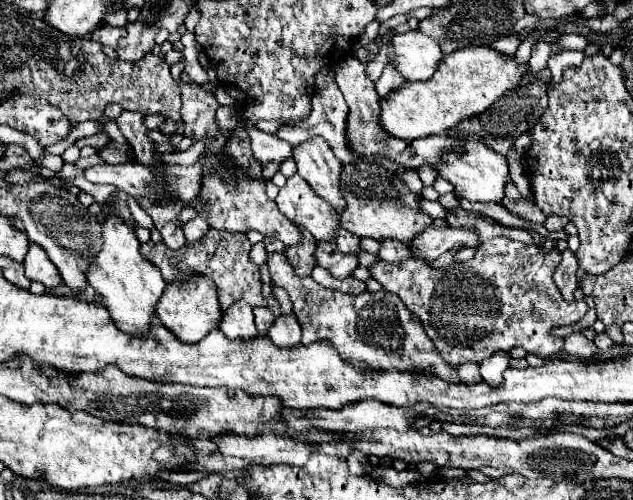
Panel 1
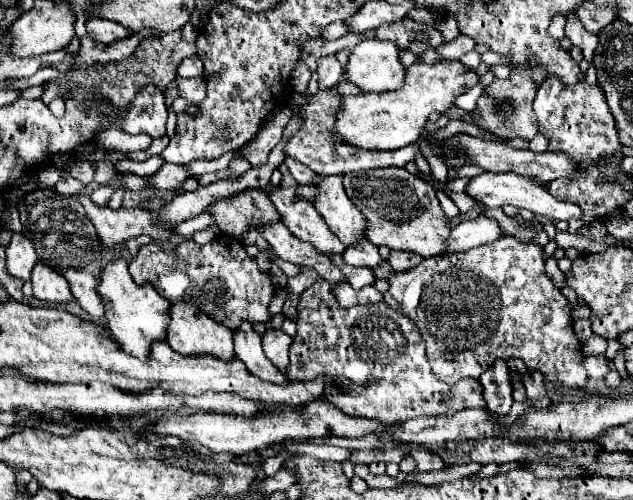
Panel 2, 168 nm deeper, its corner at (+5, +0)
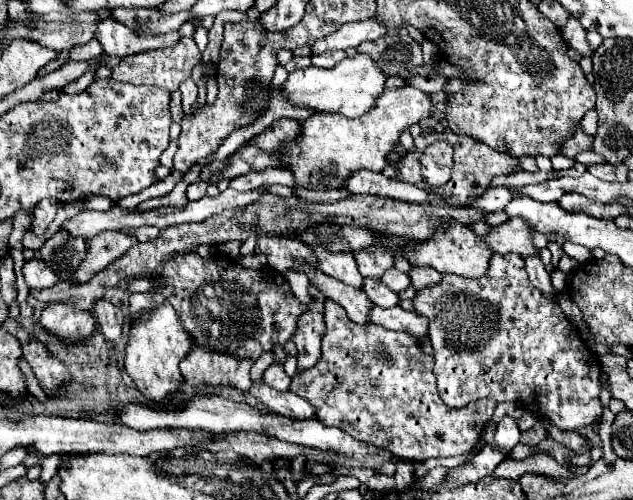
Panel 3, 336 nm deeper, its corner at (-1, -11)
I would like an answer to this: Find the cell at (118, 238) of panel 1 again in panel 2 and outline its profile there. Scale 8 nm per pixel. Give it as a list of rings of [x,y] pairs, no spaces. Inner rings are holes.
[[[114,259],[102,273],[98,293],[106,305],[106,319],[112,337],[120,349],[136,359],[146,361],[152,343],[166,341],[166,329],[170,323],[170,301],[166,301],[152,285],[136,285],[128,273],[128,265],[122,259]]]

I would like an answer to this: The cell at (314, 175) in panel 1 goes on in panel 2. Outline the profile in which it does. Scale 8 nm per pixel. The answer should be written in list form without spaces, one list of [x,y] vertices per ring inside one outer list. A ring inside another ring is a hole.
[[[340,175],[322,177],[322,181],[316,187],[318,187],[318,197],[314,199],[314,207],[324,217],[326,225],[330,225],[332,233],[346,247],[352,247],[358,241],[366,239],[364,231],[368,223],[344,193],[342,177]]]

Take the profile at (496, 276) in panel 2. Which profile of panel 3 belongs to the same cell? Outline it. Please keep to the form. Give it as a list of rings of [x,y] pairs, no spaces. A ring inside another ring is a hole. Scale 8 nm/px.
[[[492,254],[488,262],[488,276],[462,278],[444,274],[440,284],[416,292],[414,312],[428,318],[428,336],[434,350],[434,374],[438,380],[440,398],[450,408],[464,408],[466,404],[492,398],[496,402],[518,402],[522,408],[540,418],[548,418],[560,430],[582,430],[602,416],[600,394],[600,360],[584,344],[576,326],[566,318],[562,308],[532,288],[524,260],[520,256]]]

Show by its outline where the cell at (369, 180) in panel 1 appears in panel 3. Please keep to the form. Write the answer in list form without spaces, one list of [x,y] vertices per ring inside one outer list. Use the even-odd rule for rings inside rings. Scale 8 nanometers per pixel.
[[[440,220],[440,228],[436,228],[436,236],[432,236],[432,240],[422,240],[420,244],[416,244],[416,252],[408,252],[408,256],[400,258],[406,258],[412,266],[430,266],[438,272],[452,272],[466,278],[478,278],[486,274],[490,256],[492,250],[468,226],[456,220]]]

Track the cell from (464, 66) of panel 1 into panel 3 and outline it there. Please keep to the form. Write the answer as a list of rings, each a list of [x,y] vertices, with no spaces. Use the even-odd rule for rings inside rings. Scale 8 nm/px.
[[[414,86],[388,88],[378,98],[378,104],[360,118],[318,112],[304,120],[300,138],[282,150],[282,160],[288,164],[286,168],[296,176],[296,186],[304,186],[308,190],[336,188],[354,170],[384,170],[390,164],[388,156],[392,154],[392,148],[398,144],[400,134],[412,124],[426,120],[430,112],[434,112],[430,94]]]

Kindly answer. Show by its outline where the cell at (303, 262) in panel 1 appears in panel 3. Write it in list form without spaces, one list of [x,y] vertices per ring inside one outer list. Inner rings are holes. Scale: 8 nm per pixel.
[[[312,300],[308,304],[308,312],[300,316],[300,324],[296,326],[296,336],[292,336],[298,348],[298,370],[306,370],[316,364],[320,358],[320,340],[324,336],[324,304],[320,300]]]

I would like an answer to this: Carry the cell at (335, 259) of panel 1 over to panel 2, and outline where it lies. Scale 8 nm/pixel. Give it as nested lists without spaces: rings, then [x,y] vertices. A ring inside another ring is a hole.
[[[334,255],[332,257],[332,263],[342,269],[342,273],[346,275],[348,283],[354,289],[362,289],[366,285],[374,285],[376,283],[376,277],[374,277],[374,271],[372,269],[366,269],[366,267],[350,267],[350,265],[344,263],[344,259],[340,255]]]

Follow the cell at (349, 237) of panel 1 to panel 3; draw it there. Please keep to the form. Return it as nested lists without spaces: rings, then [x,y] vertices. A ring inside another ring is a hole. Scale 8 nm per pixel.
[[[390,268],[388,272],[384,272],[382,282],[384,282],[390,290],[394,290],[394,292],[402,292],[402,290],[406,290],[406,288],[410,286],[408,274],[404,274],[404,272],[396,270],[396,268]]]

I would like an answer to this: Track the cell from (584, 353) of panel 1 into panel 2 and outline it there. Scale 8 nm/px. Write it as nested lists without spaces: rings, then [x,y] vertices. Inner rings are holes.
[[[584,357],[584,367],[592,379],[604,379],[610,371],[606,357]]]

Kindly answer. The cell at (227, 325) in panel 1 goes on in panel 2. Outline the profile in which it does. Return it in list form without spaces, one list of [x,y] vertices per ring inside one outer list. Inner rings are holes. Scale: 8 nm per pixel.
[[[250,323],[242,325],[238,329],[238,333],[234,333],[234,347],[236,347],[236,355],[238,359],[246,365],[246,369],[250,373],[258,373],[258,359],[268,359],[262,351],[262,341],[260,335],[252,329]]]

